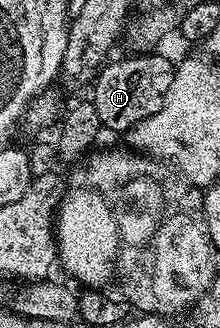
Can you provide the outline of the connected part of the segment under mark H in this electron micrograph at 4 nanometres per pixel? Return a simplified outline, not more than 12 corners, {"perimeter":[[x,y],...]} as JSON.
{"perimeter":[[143,51],[93,82],[103,129],[126,134],[161,111],[176,62]]}

